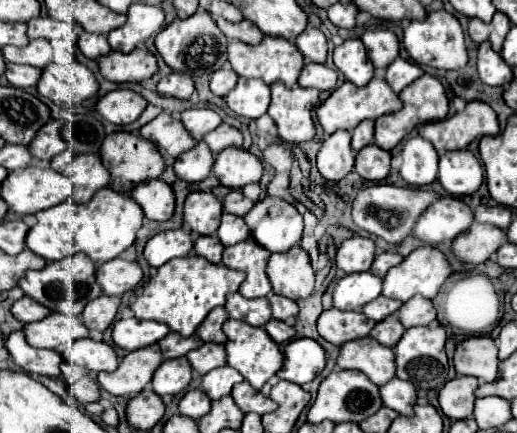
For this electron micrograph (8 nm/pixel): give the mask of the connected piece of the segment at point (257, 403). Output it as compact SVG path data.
M240 382L238 386L232 388L232 398L238 404L238 408L248 414L248 412L256 412L260 416L274 412L278 406L274 406L274 402L266 396L262 396L258 390L254 390L248 382Z

